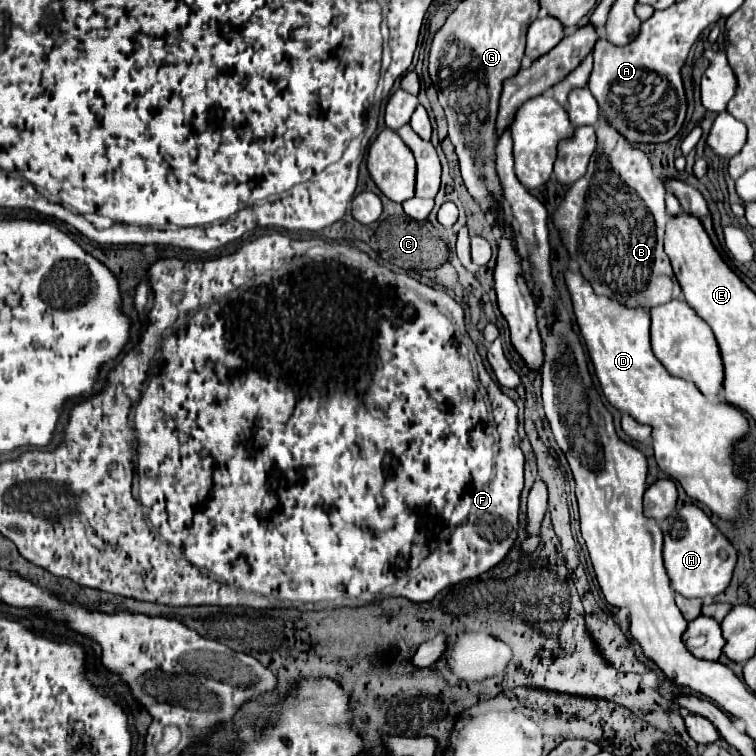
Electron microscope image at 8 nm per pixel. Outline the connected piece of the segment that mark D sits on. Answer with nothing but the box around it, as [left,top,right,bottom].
[565,270,747,520]

